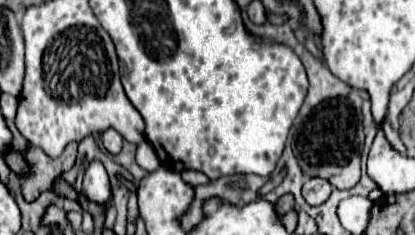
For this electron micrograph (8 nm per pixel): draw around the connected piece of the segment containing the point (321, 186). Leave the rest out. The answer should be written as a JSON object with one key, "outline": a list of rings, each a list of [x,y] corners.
{"outline":[[[307,179],[301,193],[309,205],[321,205],[331,195],[331,185],[325,179]]]}

